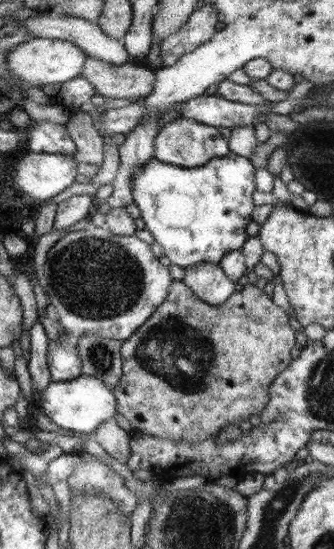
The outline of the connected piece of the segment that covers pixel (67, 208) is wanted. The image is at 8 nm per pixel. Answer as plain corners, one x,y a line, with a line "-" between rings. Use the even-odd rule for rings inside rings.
87,194
75,195
63,200
57,205
53,230
64,230
82,219
87,219
93,214
96,205
96,198

